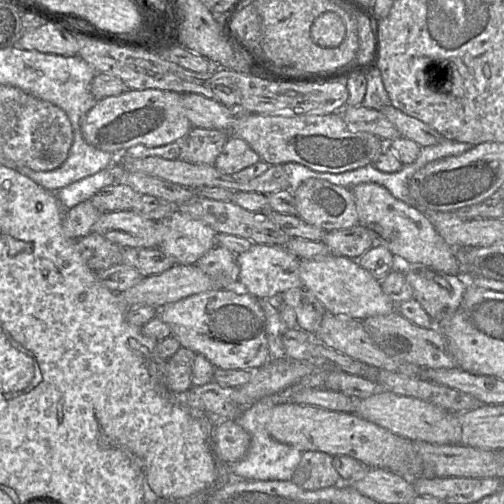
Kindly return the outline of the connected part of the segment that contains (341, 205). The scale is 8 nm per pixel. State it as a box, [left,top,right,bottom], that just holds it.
[293,178,359,231]

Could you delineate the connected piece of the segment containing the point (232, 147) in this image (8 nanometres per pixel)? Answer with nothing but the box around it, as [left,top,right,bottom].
[214,137,259,175]

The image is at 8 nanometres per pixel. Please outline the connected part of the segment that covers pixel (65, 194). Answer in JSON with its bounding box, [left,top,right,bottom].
[55,169,116,210]

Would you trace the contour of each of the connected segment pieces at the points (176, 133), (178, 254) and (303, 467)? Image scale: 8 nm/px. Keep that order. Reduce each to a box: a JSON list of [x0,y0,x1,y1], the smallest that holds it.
[[82,89,193,155],[157,211,217,265],[291,451,341,491]]

